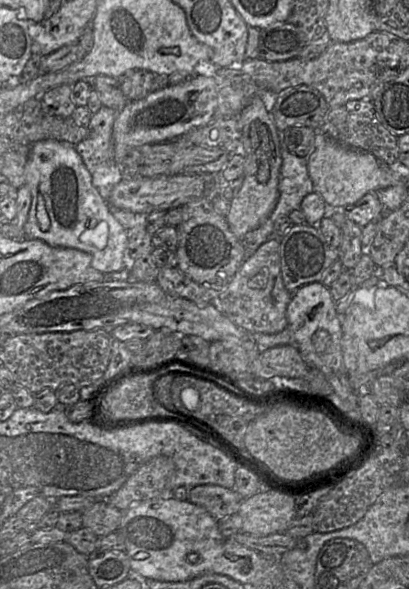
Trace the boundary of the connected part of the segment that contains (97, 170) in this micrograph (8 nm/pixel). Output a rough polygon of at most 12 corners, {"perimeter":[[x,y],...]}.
{"perimeter":[[102,105],[74,146],[108,204],[124,178],[114,159],[118,112]]}

